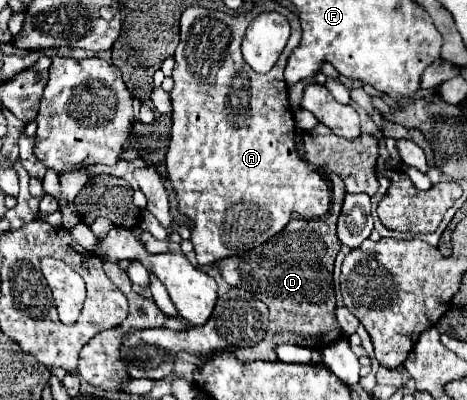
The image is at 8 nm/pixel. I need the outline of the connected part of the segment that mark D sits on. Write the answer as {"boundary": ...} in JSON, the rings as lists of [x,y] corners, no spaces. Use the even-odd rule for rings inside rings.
{"boundary":[[[328,173],[332,183],[332,207],[322,219],[290,219],[290,223],[266,243],[246,251],[244,255],[232,255],[216,263],[222,279],[232,285],[250,291],[256,299],[264,301],[270,311],[270,323],[262,343],[246,349],[234,349],[236,357],[248,361],[276,361],[274,347],[278,343],[292,343],[310,349],[324,349],[342,337],[342,329],[334,317],[336,293],[334,293],[334,259],[340,251],[336,237],[336,221],[344,201],[344,187],[338,175]]]}

